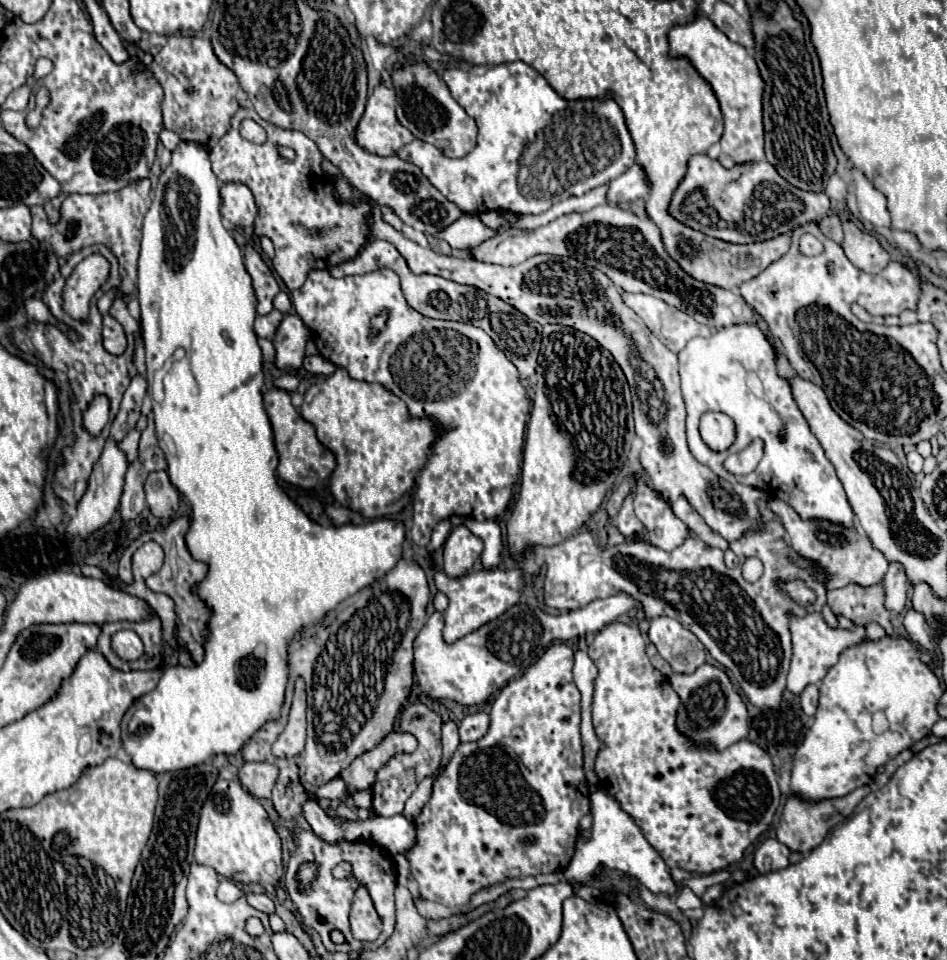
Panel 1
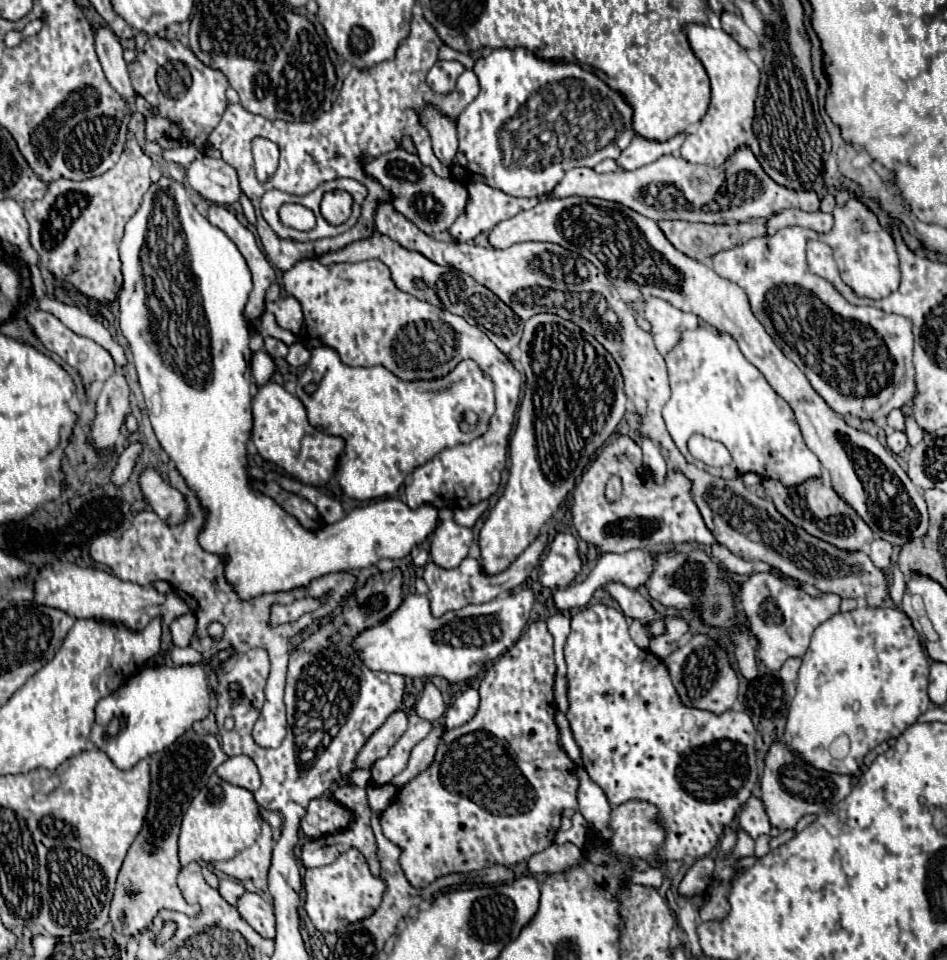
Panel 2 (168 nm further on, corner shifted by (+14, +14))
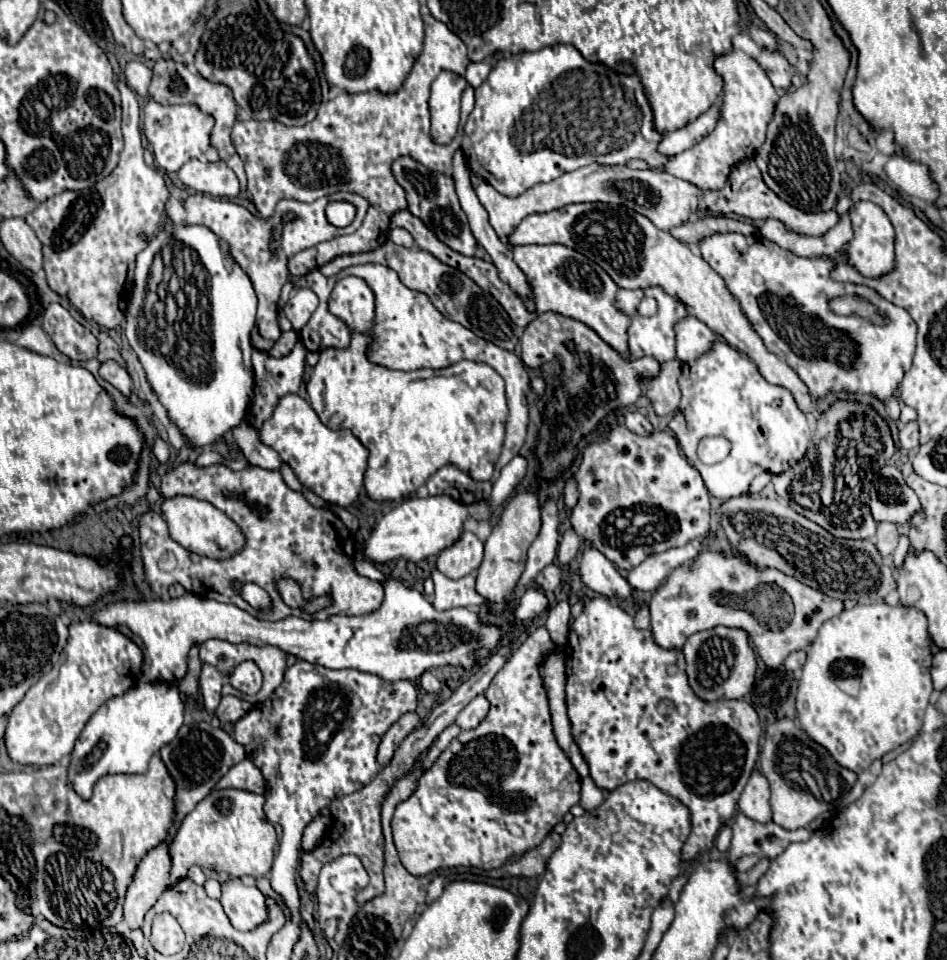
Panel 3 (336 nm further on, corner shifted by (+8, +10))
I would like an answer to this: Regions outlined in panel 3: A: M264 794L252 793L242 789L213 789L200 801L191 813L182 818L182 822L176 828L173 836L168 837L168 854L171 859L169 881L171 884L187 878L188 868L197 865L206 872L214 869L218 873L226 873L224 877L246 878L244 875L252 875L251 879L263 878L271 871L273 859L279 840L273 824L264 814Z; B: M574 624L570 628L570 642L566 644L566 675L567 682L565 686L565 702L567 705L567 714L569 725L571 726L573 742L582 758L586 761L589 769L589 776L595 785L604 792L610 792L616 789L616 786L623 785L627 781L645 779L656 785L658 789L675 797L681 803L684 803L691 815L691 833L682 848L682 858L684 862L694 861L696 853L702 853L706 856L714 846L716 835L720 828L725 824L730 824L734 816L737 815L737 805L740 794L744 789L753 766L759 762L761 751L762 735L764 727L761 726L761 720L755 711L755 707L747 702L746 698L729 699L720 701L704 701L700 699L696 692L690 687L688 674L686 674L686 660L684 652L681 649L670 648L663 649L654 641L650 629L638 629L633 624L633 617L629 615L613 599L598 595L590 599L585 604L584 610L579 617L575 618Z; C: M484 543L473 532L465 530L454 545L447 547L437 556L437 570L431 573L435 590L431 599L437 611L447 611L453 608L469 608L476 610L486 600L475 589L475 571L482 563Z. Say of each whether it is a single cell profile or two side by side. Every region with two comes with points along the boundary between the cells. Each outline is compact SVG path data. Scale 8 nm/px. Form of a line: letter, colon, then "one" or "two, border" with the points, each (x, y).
A: one
B: one
C: two, border (436, 570), (455, 579), (469, 573), (474, 574)

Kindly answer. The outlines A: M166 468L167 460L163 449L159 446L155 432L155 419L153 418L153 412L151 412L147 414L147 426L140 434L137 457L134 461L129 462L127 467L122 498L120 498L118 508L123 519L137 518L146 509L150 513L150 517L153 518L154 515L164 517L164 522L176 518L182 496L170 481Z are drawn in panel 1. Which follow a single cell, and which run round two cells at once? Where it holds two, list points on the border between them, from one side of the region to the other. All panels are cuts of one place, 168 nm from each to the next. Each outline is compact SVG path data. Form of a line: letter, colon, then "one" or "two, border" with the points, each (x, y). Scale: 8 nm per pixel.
A: two, border (165, 469), (153, 471), (145, 479), (143, 489), (147, 508)

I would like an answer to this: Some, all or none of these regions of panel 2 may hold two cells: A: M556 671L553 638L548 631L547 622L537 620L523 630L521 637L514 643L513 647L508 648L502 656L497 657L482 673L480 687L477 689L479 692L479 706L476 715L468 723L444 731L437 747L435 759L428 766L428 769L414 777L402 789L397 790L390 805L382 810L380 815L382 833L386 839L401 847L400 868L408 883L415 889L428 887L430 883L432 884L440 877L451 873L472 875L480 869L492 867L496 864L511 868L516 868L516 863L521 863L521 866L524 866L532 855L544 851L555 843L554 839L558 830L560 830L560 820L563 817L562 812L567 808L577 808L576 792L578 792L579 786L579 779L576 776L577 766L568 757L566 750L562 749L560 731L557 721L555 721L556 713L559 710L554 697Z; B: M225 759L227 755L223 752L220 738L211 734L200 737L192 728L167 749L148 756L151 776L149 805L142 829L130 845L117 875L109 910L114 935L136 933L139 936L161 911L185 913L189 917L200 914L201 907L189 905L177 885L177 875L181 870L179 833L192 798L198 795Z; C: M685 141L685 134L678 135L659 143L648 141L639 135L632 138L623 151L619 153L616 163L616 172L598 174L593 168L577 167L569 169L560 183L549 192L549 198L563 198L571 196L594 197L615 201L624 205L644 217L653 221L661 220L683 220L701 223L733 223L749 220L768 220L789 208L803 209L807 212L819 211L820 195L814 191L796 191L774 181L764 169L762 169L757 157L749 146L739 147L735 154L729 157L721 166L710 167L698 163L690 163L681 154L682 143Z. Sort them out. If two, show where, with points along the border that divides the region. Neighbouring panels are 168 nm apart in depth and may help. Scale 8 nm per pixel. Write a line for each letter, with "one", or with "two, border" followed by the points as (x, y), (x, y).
A: one
B: one
C: two, border (678, 154), (662, 154), (652, 162), (634, 170), (618, 171)

